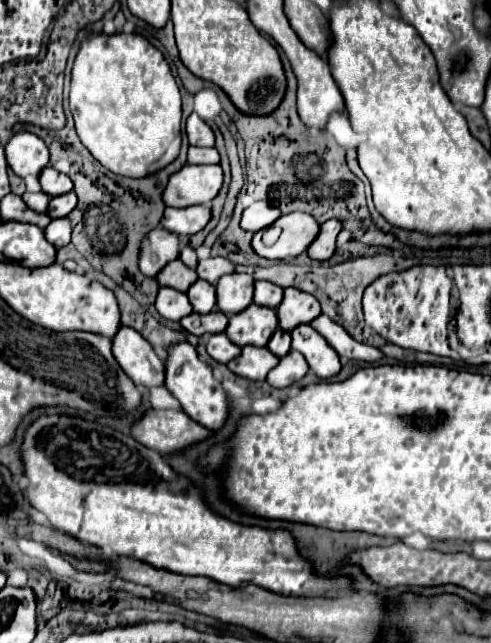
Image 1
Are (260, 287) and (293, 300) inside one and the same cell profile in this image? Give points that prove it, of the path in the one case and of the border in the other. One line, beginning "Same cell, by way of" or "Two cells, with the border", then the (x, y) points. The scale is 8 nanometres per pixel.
Two cells, with the border (276, 310), (279, 307), (279, 304), (283, 301), (284, 289)

